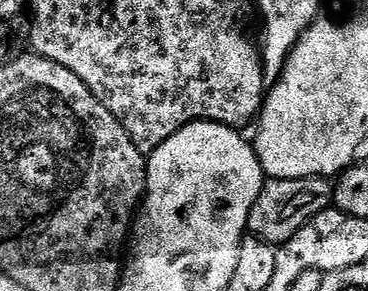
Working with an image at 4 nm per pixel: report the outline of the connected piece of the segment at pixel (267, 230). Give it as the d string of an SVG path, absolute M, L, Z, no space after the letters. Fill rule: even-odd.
M304 176L300 180L280 180L266 178L260 188L260 196L256 196L256 204L252 204L252 212L246 221L246 229L251 235L277 248L283 246L308 220L320 216L320 212L331 209L334 201L334 188L329 178Z

